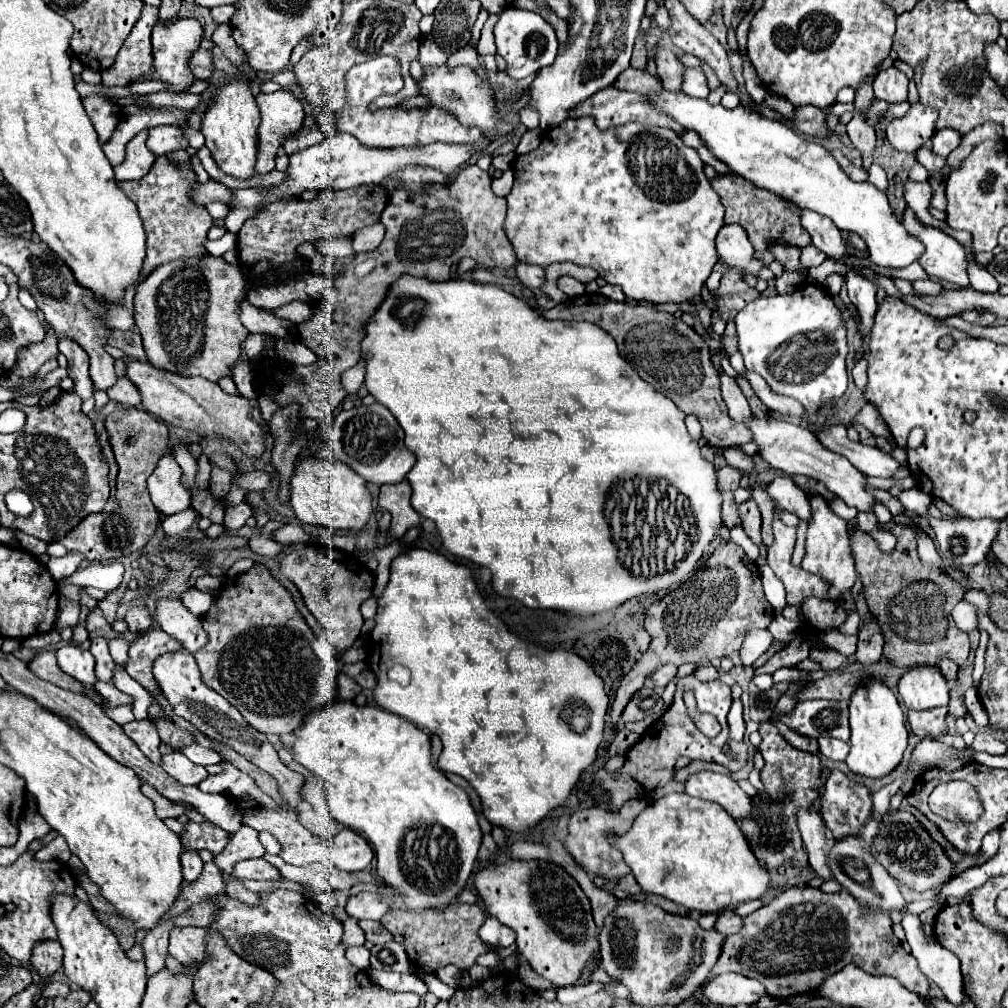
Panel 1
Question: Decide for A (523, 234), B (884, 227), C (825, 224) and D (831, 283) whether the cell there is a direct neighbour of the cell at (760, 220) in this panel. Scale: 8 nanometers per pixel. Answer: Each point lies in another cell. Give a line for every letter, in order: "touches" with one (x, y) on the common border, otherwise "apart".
A: touches (719, 200)
B: touches (763, 188)
C: touches (802, 225)
D: apart

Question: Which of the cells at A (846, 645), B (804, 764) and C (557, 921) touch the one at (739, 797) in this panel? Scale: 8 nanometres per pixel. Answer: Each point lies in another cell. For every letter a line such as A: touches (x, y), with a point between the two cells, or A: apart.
A: apart
B: touches (749, 813)
C: apart

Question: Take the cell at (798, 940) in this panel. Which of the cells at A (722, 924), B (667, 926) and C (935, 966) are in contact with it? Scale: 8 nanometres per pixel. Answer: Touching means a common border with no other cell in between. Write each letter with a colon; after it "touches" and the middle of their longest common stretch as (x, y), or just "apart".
A: touches (738, 930)
B: touches (716, 960)
C: touches (918, 966)

